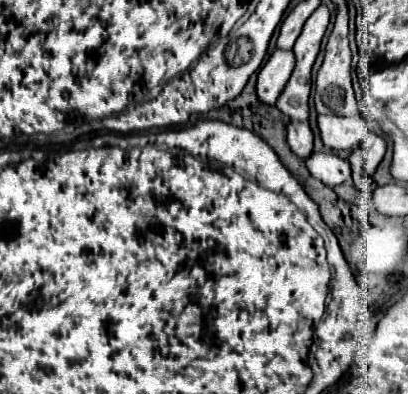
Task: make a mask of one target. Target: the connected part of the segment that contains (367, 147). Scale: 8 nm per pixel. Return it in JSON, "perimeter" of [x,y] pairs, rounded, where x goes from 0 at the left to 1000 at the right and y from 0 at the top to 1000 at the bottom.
{"perimeter":[[[900,338],[900,348],[885,363],[885,383],[895,393],[895,434],[900,434],[900,444],[919,439],[929,409],[944,393],[944,378],[949,378],[949,363],[944,363],[939,348],[929,348],[919,338]]]}

